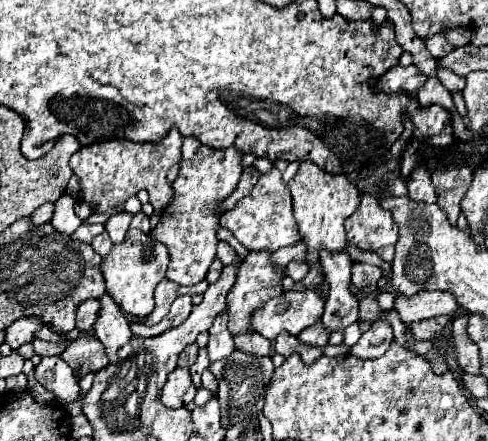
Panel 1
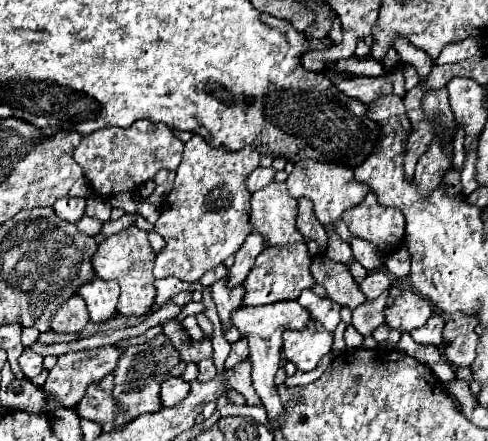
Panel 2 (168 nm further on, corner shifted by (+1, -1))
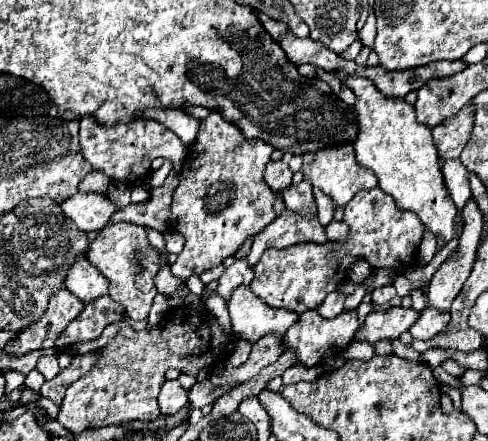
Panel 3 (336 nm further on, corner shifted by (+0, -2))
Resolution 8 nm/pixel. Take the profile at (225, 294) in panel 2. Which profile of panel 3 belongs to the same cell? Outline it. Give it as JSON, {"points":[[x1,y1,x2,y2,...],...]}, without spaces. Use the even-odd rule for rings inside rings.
{"points":[[241,258,241,260,235,260,235,264,229,266,229,268,223,272,223,276,217,280,217,282,219,282,217,294,219,294,225,302,229,302,229,300,231,300,231,292,233,292,235,288,239,288,239,286,249,286,251,280,253,280,253,270,251,270,251,266,247,264,247,260,243,260,243,258]]}

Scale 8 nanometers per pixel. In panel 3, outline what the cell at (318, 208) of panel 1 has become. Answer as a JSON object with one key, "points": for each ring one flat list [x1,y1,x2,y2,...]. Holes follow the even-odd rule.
{"points":[[353,146,329,148,329,150,323,150,323,152,317,152,317,154,303,154,301,172,303,172,303,180,309,182,313,188,323,190,323,194,329,196,335,206,345,206,359,190,377,186,375,174,355,162]]}

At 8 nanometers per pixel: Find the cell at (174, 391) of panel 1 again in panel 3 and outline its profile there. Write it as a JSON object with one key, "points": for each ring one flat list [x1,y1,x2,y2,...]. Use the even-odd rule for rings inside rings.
{"points":[[165,380,159,394,159,408,163,414,175,414,187,404,187,390,181,388,177,380]]}

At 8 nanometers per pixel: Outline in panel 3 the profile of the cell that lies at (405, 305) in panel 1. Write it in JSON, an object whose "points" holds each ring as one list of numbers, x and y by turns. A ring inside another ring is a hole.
{"points":[[403,306,369,312,363,328,355,334,355,340,367,340,375,344,379,340,399,338,419,320,419,316,421,312,417,312,415,308,403,308]]}

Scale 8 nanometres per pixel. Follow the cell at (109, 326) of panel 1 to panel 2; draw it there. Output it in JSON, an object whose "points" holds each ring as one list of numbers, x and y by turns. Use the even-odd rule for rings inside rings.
{"points":[[90,279,76,291,88,305,90,321,106,321,110,315,116,313,116,301,120,295,120,287,114,281]]}

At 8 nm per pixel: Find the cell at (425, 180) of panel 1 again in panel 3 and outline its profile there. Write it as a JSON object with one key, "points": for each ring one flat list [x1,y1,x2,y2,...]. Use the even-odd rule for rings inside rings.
{"points":[[467,104,451,120,441,124,439,128,433,128,433,142,439,150,441,160,459,158,465,142,471,136,471,124,471,104]]}

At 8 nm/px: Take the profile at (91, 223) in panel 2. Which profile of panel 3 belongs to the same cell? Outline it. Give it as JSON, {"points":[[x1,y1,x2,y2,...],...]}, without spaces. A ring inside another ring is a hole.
{"points":[[171,170,163,186,149,190,149,200,145,204,129,204,123,210,117,210,109,218,109,224,117,224,123,220,123,222,133,222,141,226,151,226,159,232,165,232,167,220,169,220,171,196,177,188,177,182,179,182,179,174,177,170]]}

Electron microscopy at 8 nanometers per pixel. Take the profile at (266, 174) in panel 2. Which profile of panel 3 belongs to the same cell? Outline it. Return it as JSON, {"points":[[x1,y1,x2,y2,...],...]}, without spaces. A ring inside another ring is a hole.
{"points":[[269,162,263,172,265,184,275,192,291,186,291,178,293,178,293,172,289,170,289,166,285,162]]}

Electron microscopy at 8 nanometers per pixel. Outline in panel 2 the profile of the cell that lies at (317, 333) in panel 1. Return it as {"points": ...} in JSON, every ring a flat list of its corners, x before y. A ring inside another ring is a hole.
{"points":[[304,291,304,293,300,295,298,303,304,305,304,307,310,311,312,319,320,321,328,331,334,331,336,325,340,323,340,305,334,303,334,301,328,299,328,297,318,297,318,295,312,293,312,291]]}

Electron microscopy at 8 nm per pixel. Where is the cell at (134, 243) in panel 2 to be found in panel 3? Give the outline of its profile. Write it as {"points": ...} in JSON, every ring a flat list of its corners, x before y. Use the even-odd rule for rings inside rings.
{"points":[[115,224,105,226,99,236,91,242,91,248,87,252,87,260,111,282,109,296,121,304,131,320,145,320,153,298,157,296,157,288,153,284,153,278,159,270,159,254,157,250,147,242,145,228,137,224]]}

